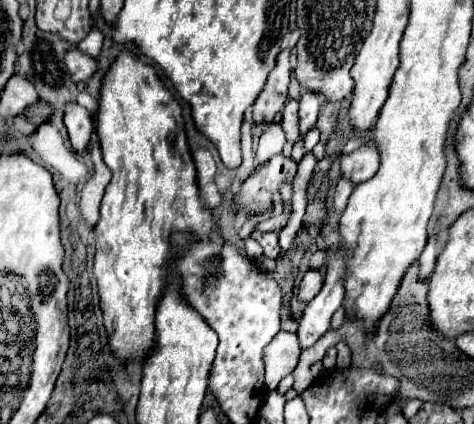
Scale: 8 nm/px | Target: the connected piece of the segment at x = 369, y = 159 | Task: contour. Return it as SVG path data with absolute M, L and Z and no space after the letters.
M363 146L355 152L341 154L341 178L347 178L353 184L369 180L379 168L379 156L373 146Z

